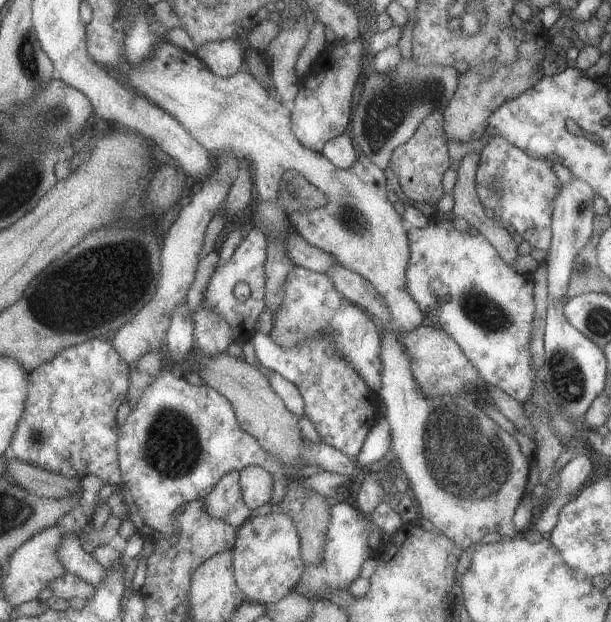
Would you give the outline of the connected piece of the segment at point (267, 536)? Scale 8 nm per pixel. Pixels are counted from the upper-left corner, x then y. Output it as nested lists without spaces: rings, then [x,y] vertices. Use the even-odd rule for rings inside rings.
[[[267,513],[249,518],[238,530],[234,546],[236,581],[244,597],[253,603],[269,605],[285,598],[306,572],[302,538],[298,526],[287,513]]]

